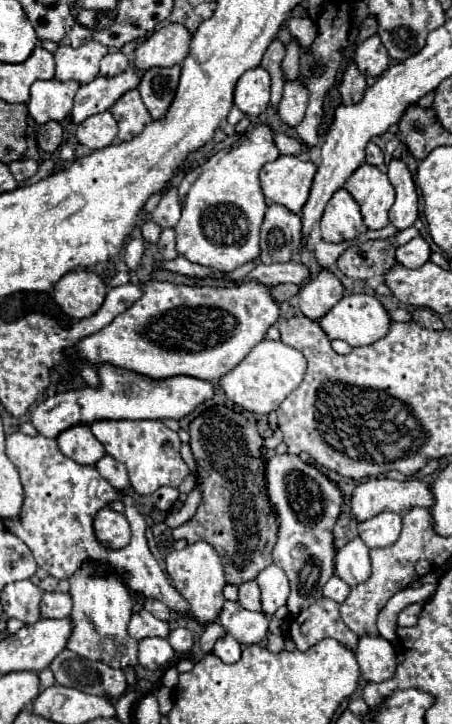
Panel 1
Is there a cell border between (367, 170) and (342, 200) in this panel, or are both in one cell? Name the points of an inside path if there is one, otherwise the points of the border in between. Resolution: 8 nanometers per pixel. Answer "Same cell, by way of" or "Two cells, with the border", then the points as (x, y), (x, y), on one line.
Two cells, with the border (345, 187), (345, 190), (348, 190), (349, 194), (353, 196), (355, 202), (359, 203), (361, 216), (363, 217), (364, 222), (364, 228)

